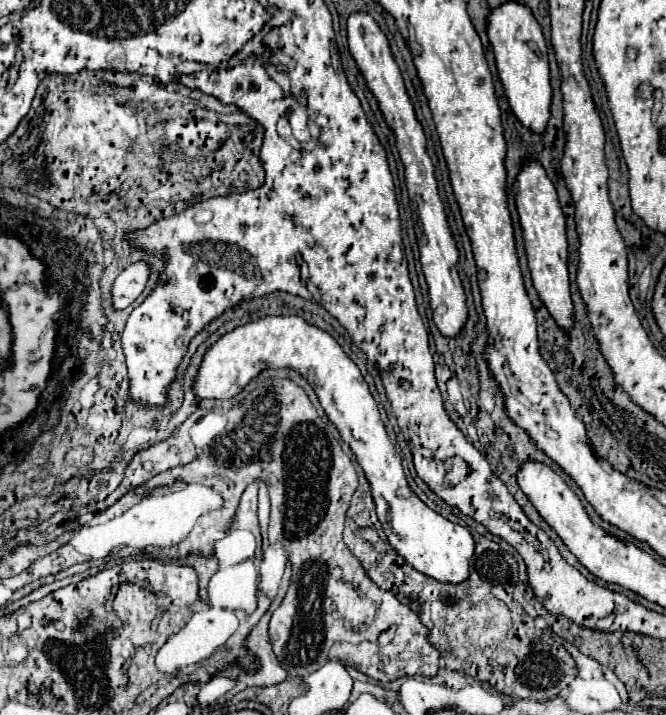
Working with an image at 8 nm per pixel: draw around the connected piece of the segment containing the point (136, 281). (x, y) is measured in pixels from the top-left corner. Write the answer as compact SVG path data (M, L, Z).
M137 262L129 268L125 268L113 288L111 288L111 304L115 310L123 310L127 308L145 288L145 282L147 282L147 266L143 262Z

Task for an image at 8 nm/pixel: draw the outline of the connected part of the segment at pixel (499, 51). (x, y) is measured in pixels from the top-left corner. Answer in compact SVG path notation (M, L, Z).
M507 2L489 14L487 36L495 52L497 72L509 100L513 114L531 132L543 134L551 118L551 82L549 82L549 60L547 44L541 26L533 18L531 10L519 2Z

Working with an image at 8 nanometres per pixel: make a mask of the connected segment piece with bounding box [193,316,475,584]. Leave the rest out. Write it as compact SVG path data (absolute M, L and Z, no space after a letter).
M261 316L223 334L203 356L193 380L197 398L227 400L239 394L263 368L295 368L313 386L321 408L339 430L341 438L353 450L363 468L377 506L379 522L399 556L425 576L439 582L459 584L469 578L475 540L471 532L453 524L427 508L409 488L401 456L397 454L385 426L379 418L377 404L369 392L355 362L341 350L337 340L301 316Z

